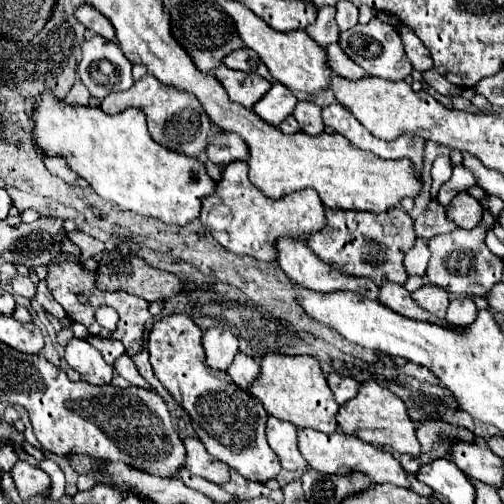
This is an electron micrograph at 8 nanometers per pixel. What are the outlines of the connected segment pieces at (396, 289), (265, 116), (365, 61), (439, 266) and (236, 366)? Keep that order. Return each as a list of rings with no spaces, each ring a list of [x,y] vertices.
[[[383,284],[379,288],[377,302],[387,304],[387,308],[391,308],[393,312],[399,312],[401,316],[415,318],[415,320],[427,320],[427,322],[435,322],[435,324],[441,324],[441,326],[449,326],[445,320],[437,320],[435,316],[427,316],[427,312],[417,308],[411,300],[411,294],[405,290],[403,284]]]
[[[271,82],[271,90],[263,96],[263,100],[253,104],[253,112],[259,114],[261,120],[269,122],[271,126],[279,126],[285,116],[289,116],[297,104],[297,98],[291,94],[291,90],[279,82]]]
[[[373,18],[365,26],[357,24],[355,28],[341,32],[339,46],[343,46],[343,52],[347,52],[347,56],[351,60],[355,60],[361,68],[365,68],[365,72],[369,76],[377,76],[383,80],[405,80],[407,76],[411,76],[413,66],[405,56],[405,50],[403,50],[403,44],[401,44],[401,38],[397,34],[395,26],[391,26],[379,18]]]
[[[488,210],[483,211],[483,220],[479,222],[477,228],[473,230],[455,230],[449,234],[441,234],[429,240],[429,250],[431,250],[431,260],[427,266],[427,278],[433,286],[439,286],[451,294],[461,294],[461,296],[487,296],[487,292],[493,288],[495,282],[501,280],[503,272],[503,258],[495,256],[487,244],[485,236],[487,230],[495,226],[493,216]]]
[[[237,354],[235,360],[231,362],[231,368],[227,370],[231,380],[241,390],[247,390],[259,378],[259,372],[261,372],[261,366],[257,364],[257,360],[251,356],[245,356],[245,354]]]

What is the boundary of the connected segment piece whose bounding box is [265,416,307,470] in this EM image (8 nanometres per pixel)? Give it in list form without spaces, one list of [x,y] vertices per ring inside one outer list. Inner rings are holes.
[[[273,416],[267,418],[267,442],[271,450],[279,456],[281,466],[285,470],[305,470],[307,462],[303,460],[299,446],[297,446],[297,428],[289,422],[275,420]]]

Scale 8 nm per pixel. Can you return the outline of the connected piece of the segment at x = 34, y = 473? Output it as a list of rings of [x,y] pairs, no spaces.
[[[19,460],[11,470],[11,478],[13,478],[13,482],[19,490],[19,496],[23,500],[31,500],[31,498],[35,498],[51,488],[49,476],[41,468],[37,468],[29,462]]]

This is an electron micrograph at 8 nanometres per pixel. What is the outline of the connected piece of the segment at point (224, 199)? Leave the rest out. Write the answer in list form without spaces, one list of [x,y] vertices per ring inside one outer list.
[[[231,162],[223,166],[221,180],[215,184],[215,192],[203,200],[203,212],[199,218],[211,230],[215,240],[235,254],[249,254],[263,262],[275,260],[273,244],[277,236],[301,238],[303,234],[317,232],[327,222],[323,202],[315,190],[305,188],[285,198],[271,200],[249,182],[245,162]]]

